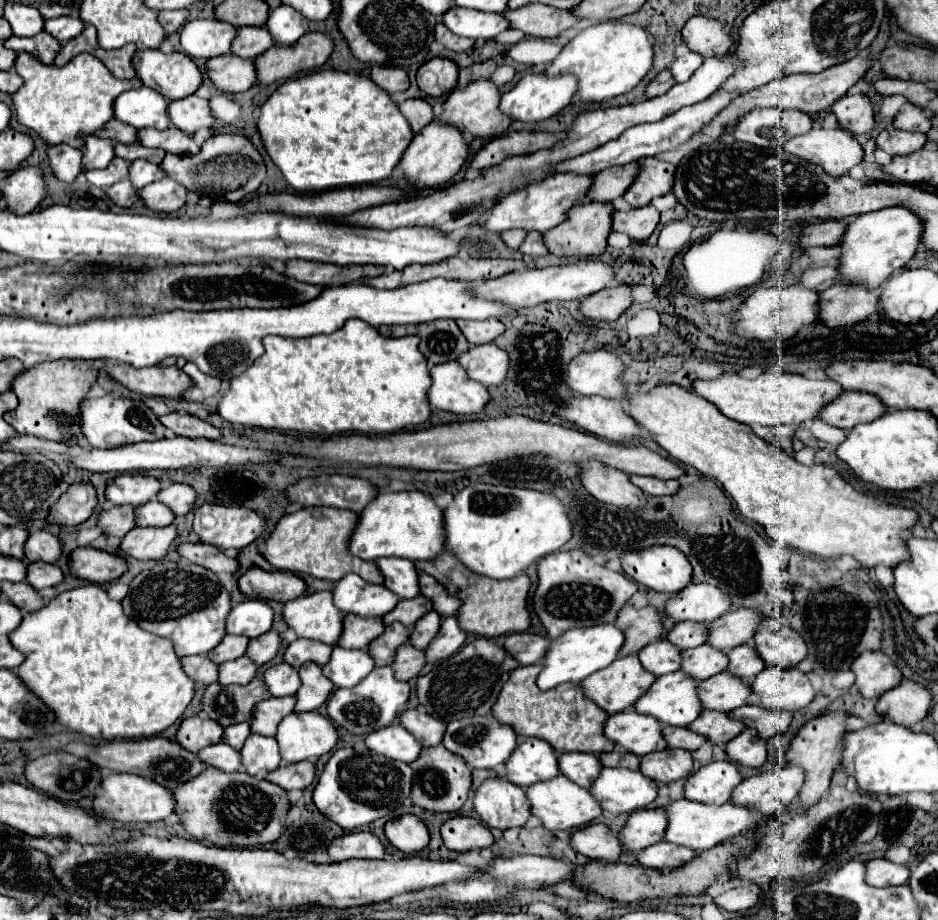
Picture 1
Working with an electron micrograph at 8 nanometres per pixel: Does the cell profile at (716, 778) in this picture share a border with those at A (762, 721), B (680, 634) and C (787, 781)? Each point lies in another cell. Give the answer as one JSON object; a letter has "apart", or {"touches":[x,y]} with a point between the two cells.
{"A":"apart","B":"apart","C":{"touches":[735,787]}}

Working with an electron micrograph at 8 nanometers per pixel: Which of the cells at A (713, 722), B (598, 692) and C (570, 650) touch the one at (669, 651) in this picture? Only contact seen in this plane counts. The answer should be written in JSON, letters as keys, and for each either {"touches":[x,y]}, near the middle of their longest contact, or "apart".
{"A":"apart","B":{"touches":[645,667]},"C":"apart"}

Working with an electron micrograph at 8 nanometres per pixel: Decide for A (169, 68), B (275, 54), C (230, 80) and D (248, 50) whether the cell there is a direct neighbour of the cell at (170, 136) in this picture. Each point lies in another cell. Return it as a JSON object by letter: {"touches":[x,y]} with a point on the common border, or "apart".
{"A":"apart","B":"apart","C":"apart","D":"apart"}

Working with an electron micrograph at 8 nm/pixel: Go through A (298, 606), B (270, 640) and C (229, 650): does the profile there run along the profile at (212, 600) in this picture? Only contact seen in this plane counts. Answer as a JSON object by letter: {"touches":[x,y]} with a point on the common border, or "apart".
{"A":"apart","B":"apart","C":{"touches":[217,645]}}

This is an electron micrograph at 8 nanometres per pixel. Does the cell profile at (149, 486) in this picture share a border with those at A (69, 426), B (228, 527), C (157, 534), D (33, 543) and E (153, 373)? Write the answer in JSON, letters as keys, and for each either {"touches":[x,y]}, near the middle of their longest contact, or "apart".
{"A":"apart","B":"apart","C":"apart","D":"apart","E":"apart"}

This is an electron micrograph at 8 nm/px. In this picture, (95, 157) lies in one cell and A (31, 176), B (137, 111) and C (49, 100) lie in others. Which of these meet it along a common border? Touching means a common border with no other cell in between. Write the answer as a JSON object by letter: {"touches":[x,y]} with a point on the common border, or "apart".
{"A":"apart","B":"apart","C":{"touches":[84,139]}}

